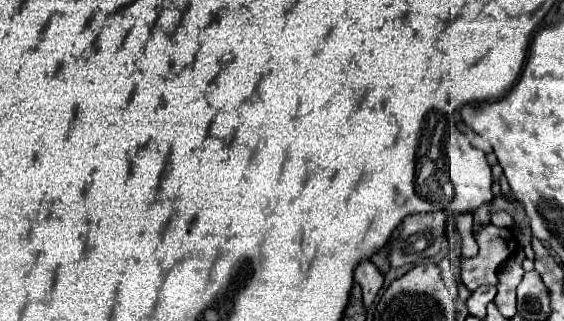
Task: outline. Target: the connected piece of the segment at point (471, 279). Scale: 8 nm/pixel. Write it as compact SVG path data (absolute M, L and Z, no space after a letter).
M488 224L474 238L480 252L474 258L460 260L460 278L470 292L482 284L496 286L502 262L517 248L517 240L510 228L496 228Z

